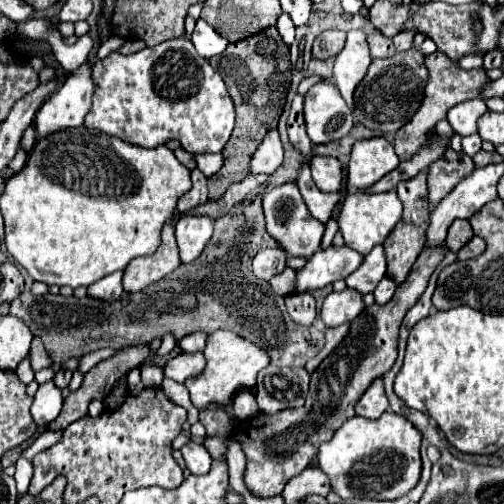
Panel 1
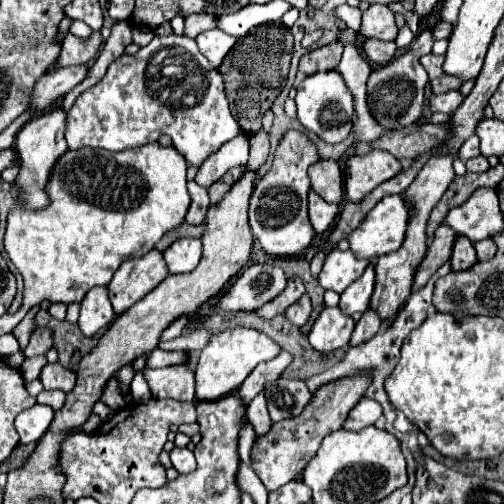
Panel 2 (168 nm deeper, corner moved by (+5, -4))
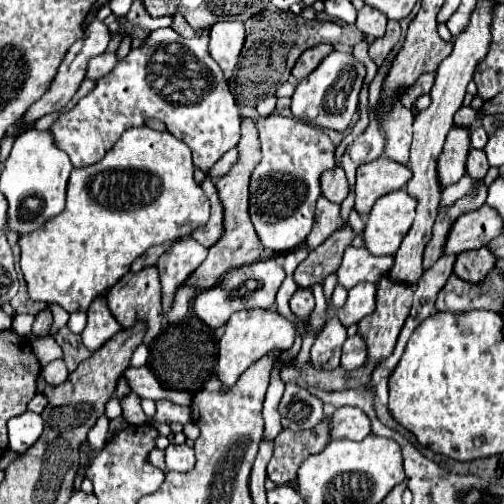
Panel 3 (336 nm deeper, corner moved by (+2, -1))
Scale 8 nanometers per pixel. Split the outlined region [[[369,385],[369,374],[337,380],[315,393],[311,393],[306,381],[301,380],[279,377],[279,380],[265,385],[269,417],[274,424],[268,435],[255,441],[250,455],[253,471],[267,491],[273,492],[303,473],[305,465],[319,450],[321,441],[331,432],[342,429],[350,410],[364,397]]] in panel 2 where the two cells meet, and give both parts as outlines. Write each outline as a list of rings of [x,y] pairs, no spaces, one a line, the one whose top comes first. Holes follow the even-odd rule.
[[[369,374],[352,376],[327,384],[312,393],[313,398],[309,407],[300,416],[275,422],[268,435],[255,441],[250,453],[252,467],[267,491],[273,492],[303,473],[305,465],[309,464],[319,450],[321,441],[331,432],[342,429],[350,410],[364,397],[369,385],[371,385]]]
[[[282,377],[265,385],[264,393],[267,398],[269,417],[273,423],[296,419],[309,407],[313,398],[306,381]]]

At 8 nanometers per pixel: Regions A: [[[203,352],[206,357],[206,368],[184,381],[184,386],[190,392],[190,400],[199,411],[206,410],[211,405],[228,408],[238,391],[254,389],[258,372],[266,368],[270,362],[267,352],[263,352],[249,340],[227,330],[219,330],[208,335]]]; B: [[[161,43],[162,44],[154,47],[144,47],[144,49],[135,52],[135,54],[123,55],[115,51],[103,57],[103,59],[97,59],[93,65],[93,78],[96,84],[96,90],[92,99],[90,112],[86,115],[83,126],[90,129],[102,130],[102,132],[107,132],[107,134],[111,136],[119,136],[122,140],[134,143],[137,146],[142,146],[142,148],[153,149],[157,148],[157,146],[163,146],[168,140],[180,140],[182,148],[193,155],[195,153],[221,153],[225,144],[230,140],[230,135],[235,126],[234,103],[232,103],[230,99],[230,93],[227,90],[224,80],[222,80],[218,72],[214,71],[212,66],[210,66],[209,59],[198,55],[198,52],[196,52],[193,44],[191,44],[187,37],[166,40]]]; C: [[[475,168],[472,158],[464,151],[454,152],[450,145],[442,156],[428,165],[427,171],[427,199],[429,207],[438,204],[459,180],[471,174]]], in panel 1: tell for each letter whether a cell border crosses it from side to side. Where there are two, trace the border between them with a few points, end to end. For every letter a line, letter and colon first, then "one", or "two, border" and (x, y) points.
A: one
B: one
C: one

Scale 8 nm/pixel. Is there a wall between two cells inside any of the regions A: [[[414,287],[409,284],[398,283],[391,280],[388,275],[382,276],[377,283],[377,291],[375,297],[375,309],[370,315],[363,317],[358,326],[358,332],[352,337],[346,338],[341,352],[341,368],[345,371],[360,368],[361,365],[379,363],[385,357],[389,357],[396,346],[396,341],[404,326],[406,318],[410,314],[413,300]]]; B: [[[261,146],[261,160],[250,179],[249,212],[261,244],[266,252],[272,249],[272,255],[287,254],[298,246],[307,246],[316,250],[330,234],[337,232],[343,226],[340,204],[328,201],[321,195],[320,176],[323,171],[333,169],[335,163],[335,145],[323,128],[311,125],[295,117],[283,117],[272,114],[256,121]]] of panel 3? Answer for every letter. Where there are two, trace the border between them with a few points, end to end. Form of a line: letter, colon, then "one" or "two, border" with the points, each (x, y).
A: two, border (357, 334), (364, 340), (368, 362)
B: two, border (320, 193), (315, 202), (313, 225), (305, 238), (304, 244)

